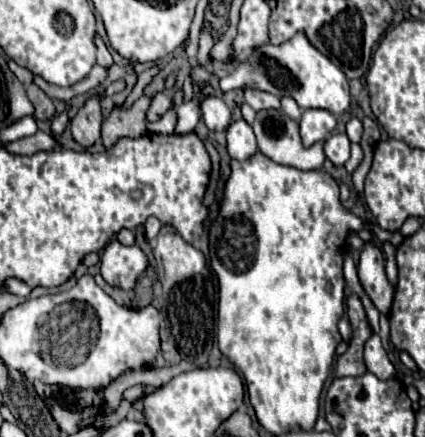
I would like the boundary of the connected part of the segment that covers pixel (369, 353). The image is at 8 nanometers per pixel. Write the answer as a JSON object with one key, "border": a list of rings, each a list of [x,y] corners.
{"border":[[[372,334],[370,340],[366,342],[366,348],[364,348],[364,362],[366,362],[366,368],[376,374],[380,380],[388,380],[388,378],[394,378],[396,374],[396,368],[394,364],[390,362],[384,346],[382,346],[382,340],[378,334]]]}

